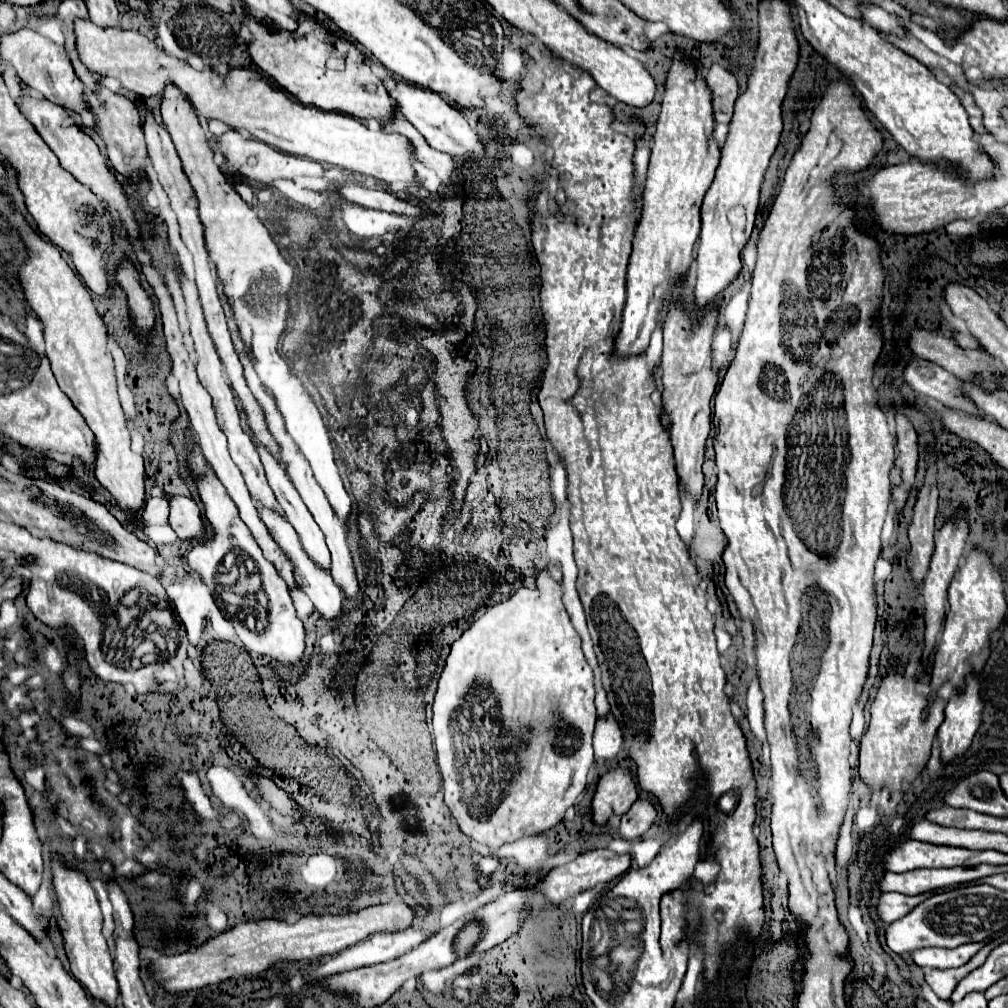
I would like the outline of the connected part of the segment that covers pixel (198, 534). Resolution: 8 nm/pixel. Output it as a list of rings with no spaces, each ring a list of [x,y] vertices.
[[[168,496],[170,500],[170,514],[168,524],[178,534],[180,540],[204,538],[204,522],[198,504],[186,496]]]

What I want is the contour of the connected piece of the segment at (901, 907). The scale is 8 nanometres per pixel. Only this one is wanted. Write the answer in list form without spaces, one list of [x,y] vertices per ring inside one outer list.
[[[890,892],[890,894],[882,894],[876,910],[878,910],[878,918],[886,924],[906,916],[912,908],[916,908],[920,902],[924,902],[926,898],[930,898],[932,894],[918,894],[918,896],[906,896],[906,894],[898,894],[898,892]]]

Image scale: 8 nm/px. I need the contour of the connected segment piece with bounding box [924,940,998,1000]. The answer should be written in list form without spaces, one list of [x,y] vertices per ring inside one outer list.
[[[990,940],[988,944],[984,944],[984,948],[982,948],[978,954],[974,954],[974,956],[970,958],[970,962],[966,962],[964,966],[958,966],[958,968],[952,968],[952,970],[928,970],[928,968],[926,968],[926,970],[924,970],[924,980],[926,980],[926,984],[936,992],[938,998],[948,1000],[950,994],[952,994],[952,990],[956,988],[956,984],[958,984],[968,972],[972,972],[974,968],[978,968],[978,966],[988,958],[990,950],[992,950],[996,944],[998,944],[998,940]]]

